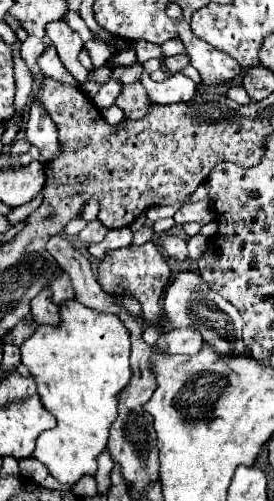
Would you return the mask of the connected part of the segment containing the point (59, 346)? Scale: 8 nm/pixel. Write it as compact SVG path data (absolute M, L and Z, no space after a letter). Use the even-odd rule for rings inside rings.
M77 300L61 304L59 312L61 312L61 326L41 324L37 332L23 342L21 362L37 380L43 408L51 412L57 420L57 426L53 430L47 430L37 438L33 458L43 462L55 480L65 484L77 484L85 474L95 476L97 456L105 450L109 428L117 418L119 394L123 392L123 388L127 388L133 376L129 366L129 332L115 314L95 312Z

